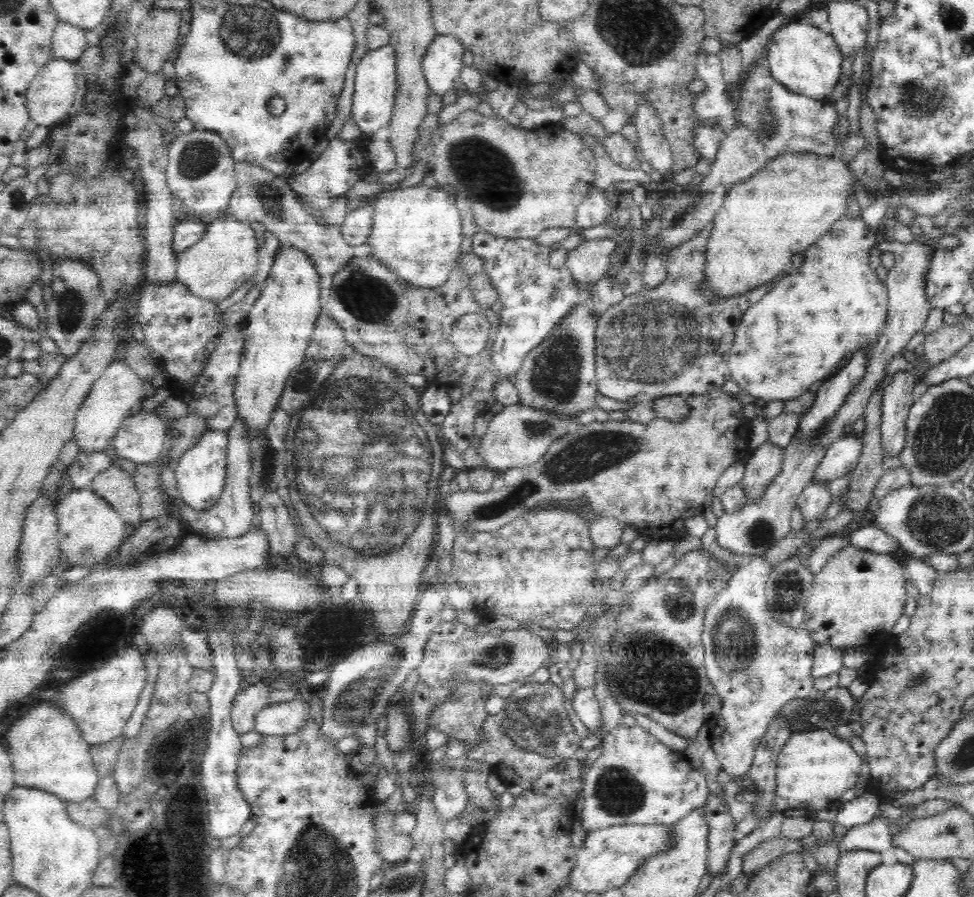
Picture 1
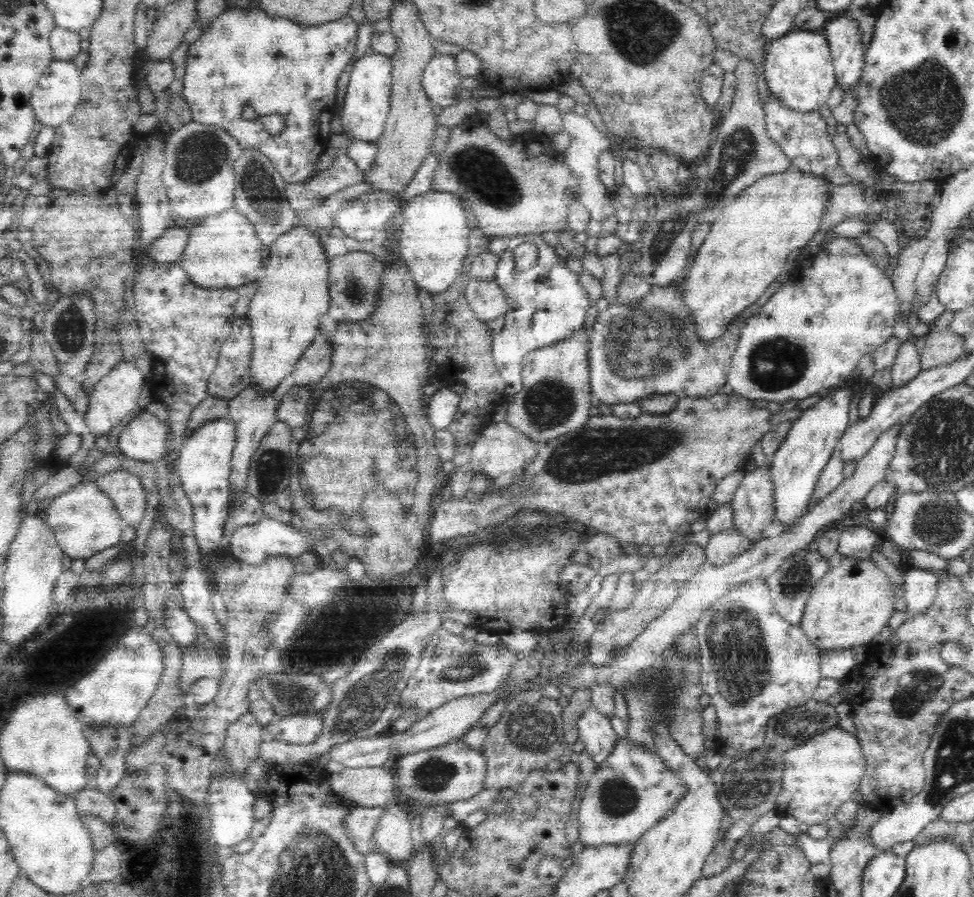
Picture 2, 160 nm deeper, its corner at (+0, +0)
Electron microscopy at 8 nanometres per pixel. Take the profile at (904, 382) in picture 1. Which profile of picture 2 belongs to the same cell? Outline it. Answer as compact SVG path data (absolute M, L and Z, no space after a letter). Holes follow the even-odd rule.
M910 337L900 345L896 360L892 366L892 390L906 386L921 372L921 358L916 339Z

